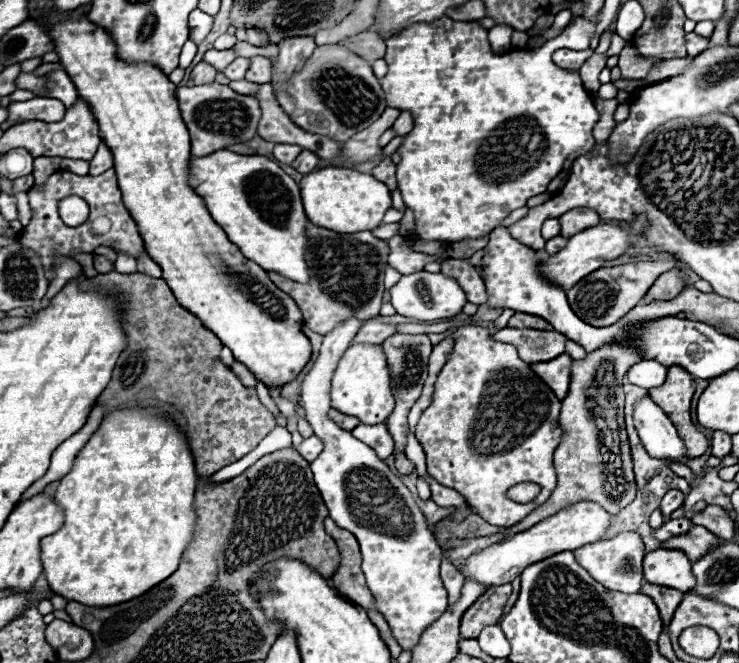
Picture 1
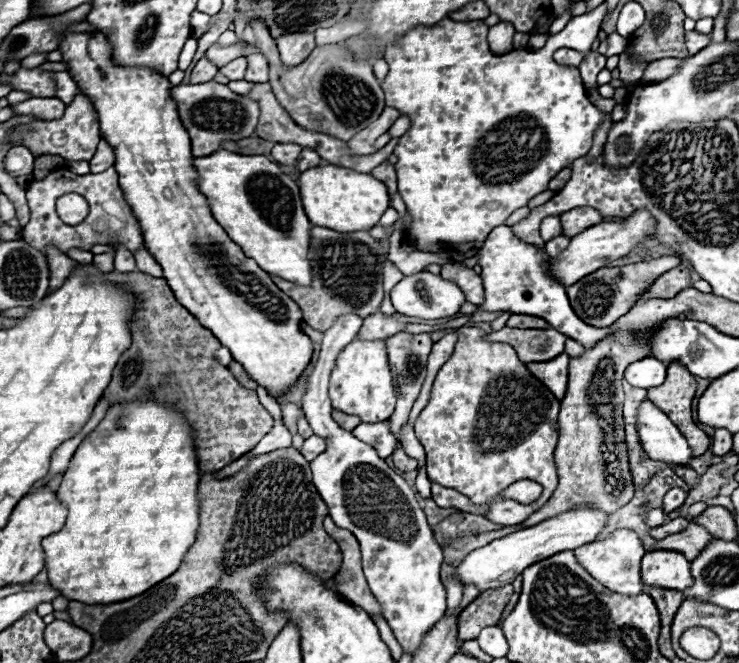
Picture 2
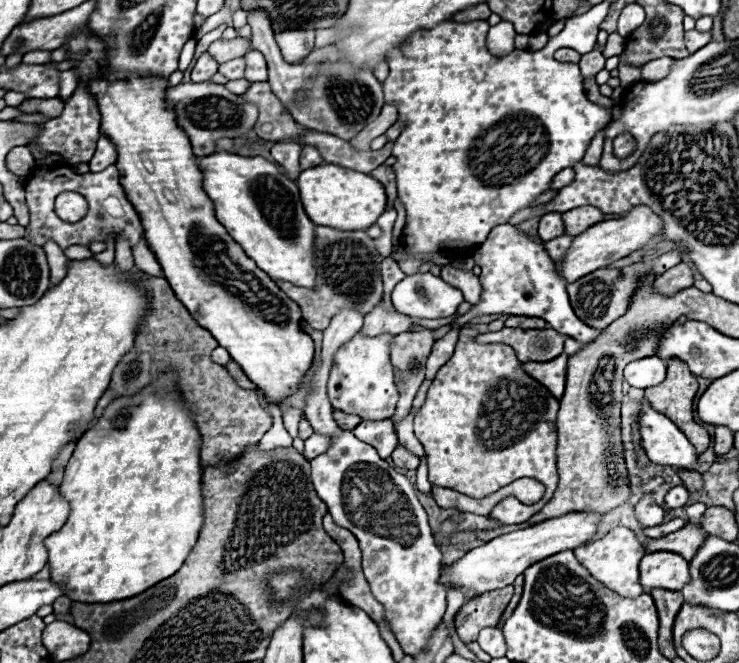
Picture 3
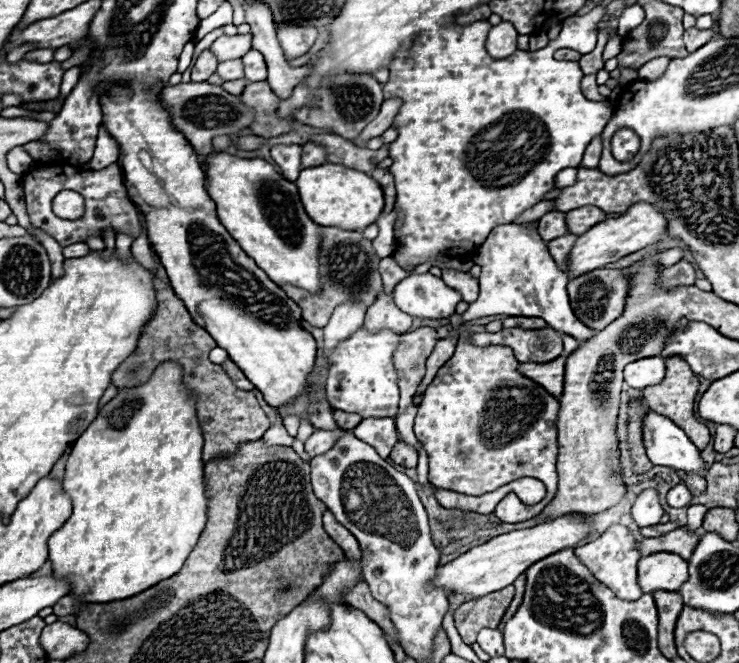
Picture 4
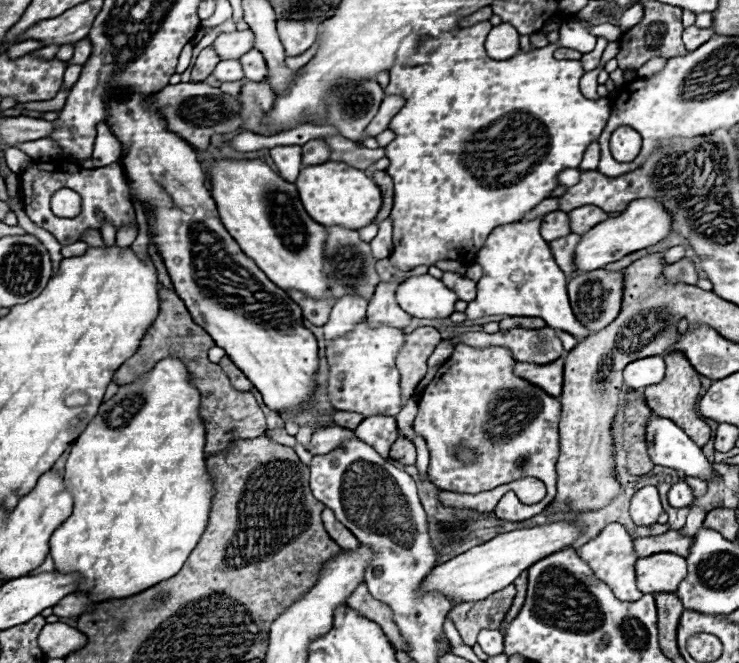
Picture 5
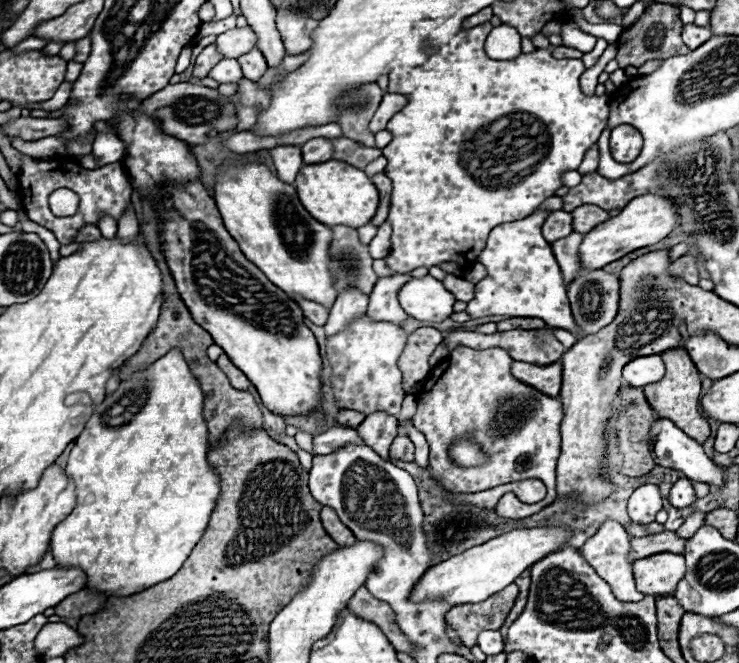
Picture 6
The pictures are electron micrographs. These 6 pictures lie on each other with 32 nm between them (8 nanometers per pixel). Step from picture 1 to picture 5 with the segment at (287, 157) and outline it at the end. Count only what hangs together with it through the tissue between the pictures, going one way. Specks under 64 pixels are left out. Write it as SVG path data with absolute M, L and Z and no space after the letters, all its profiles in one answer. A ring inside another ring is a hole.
M276 146L270 150L270 156L278 168L278 174L284 180L294 182L300 172L300 166L302 166L300 146Z

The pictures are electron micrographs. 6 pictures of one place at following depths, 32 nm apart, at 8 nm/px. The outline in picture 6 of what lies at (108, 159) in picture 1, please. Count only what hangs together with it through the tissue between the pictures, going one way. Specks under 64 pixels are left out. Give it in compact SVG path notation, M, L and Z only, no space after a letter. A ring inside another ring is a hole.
M98 120L94 128L100 132L100 136L92 144L98 164L104 166L104 164L110 164L110 162L124 160L124 156L126 156L126 142L122 142L118 136L114 136L114 134L105 130L106 125L104 121Z

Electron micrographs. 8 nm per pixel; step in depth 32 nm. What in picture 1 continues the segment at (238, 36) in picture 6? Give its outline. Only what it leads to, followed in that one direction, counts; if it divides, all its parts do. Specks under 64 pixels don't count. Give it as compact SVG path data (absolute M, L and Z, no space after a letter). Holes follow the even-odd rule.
M210 48L206 54L204 54L204 60L208 64L212 64L218 72L224 70L234 58L238 58L236 50L234 48L228 48L228 50L216 50L216 48Z

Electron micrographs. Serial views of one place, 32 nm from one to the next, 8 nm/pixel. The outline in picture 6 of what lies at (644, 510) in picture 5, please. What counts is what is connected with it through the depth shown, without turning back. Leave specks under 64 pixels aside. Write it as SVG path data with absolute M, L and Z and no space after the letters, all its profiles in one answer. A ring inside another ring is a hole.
M644 484L636 488L628 500L628 516L636 524L650 524L662 510L662 496L656 484Z

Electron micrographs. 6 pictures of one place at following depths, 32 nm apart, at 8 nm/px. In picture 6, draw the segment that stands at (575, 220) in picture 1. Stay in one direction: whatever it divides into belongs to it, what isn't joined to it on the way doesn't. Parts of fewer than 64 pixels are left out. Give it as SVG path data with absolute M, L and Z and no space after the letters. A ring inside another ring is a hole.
M584 204L584 206L580 206L580 208L576 208L576 210L572 212L572 218L574 218L574 222L572 222L574 232L586 234L586 232L590 232L592 228L596 228L598 224L606 222L610 216L608 216L606 210L598 208L598 206Z

